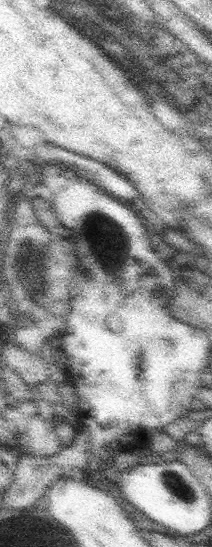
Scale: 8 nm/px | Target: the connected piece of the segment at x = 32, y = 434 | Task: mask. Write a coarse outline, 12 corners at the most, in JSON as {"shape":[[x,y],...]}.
{"shape":[[35,414],[23,430],[23,448],[53,456],[63,448],[53,420]]}

